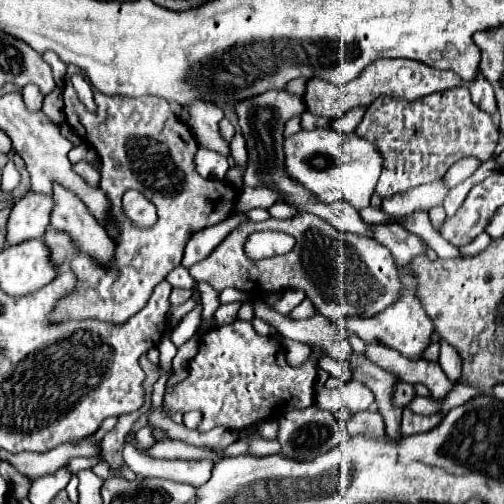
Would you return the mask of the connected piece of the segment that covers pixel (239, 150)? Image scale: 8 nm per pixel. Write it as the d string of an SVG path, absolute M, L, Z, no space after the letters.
M239 132L231 140L231 156L233 156L235 164L241 164L245 168L245 164L247 164L247 150L245 150L245 140L243 140L243 136Z

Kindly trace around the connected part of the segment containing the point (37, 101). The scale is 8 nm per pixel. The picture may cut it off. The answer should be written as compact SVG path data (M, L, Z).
M27 84L27 86L23 88L23 100L25 100L27 108L39 110L41 104L43 104L43 98L45 98L45 96L39 92L39 88L35 88L35 84Z

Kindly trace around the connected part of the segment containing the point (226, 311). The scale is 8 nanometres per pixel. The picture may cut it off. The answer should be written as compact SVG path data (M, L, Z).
M240 302L220 305L214 314L216 325L222 326L234 322L241 305L242 303Z

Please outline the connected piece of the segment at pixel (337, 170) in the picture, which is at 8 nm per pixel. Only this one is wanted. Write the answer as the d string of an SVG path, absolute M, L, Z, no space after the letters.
M331 126L301 130L285 138L285 156L287 174L299 180L313 194L317 194L319 200L327 204L335 200L345 200L357 210L369 206L375 184L383 170L383 156L379 156L379 148L375 148L371 140L359 136L357 132L335 132Z

